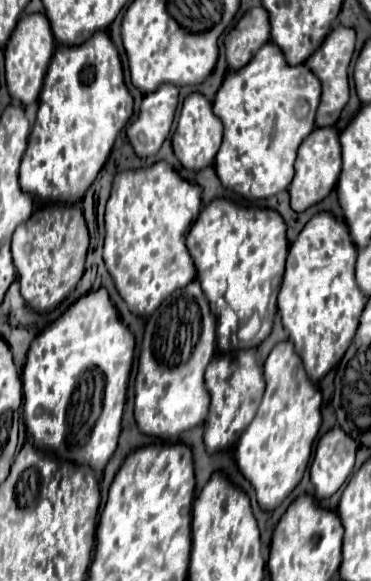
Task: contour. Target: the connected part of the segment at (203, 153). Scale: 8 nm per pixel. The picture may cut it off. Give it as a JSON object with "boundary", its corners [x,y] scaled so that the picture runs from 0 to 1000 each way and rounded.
{"boundary":[[[518,158],[512,165],[501,165],[491,189],[485,189],[485,203],[480,203],[480,217],[474,227],[464,234],[464,255],[474,272],[485,275],[485,282],[507,293],[539,293],[561,282],[577,279],[577,269],[593,255],[598,244],[598,210],[593,203],[571,193],[571,179],[561,176],[561,169],[539,158]]]}

